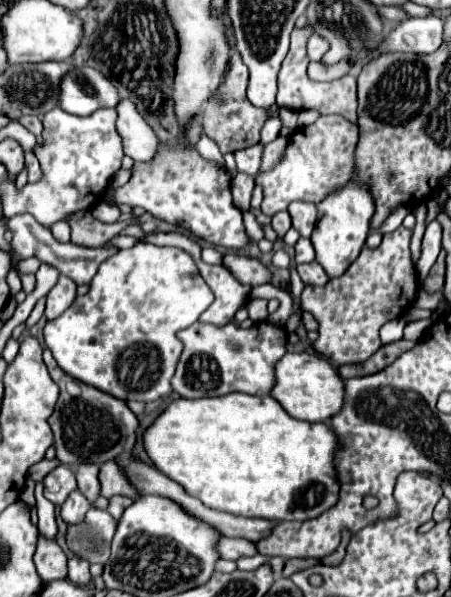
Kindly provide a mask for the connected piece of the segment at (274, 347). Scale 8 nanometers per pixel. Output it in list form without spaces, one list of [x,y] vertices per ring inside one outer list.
[[[260,321],[250,329],[228,323],[214,327],[208,323],[192,323],[178,331],[178,339],[184,343],[182,357],[172,377],[172,389],[186,399],[220,397],[232,391],[250,395],[268,395],[274,387],[274,365],[286,353],[286,331],[282,327]]]

